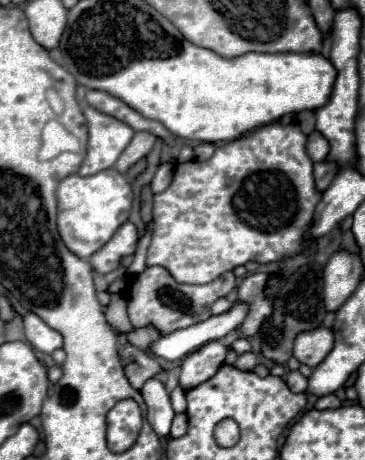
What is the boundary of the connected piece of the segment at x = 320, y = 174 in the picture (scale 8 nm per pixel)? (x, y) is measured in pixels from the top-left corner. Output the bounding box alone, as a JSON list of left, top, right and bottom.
[314,162,338,192]

